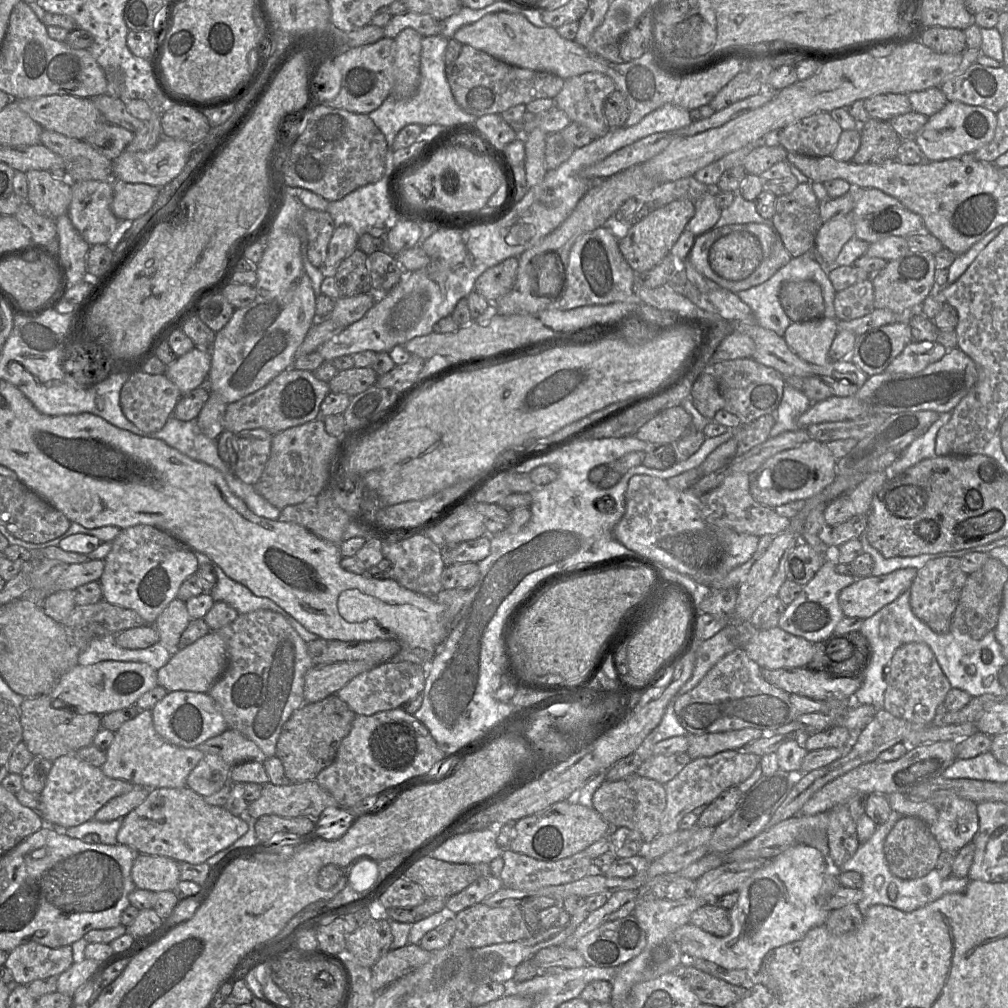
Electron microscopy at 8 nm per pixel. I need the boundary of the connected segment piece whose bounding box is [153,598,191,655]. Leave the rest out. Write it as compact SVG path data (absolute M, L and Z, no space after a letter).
M179 599L172 600L155 621L154 628L159 641L173 655L178 652L181 634L191 620L186 603Z

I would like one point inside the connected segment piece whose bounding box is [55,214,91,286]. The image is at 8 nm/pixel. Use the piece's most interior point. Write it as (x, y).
(73, 249)

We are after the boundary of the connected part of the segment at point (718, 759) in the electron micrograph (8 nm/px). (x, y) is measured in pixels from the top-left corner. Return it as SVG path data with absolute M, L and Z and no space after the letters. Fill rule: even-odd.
M728 750L711 757L692 759L673 779L664 784L666 806L660 819L659 834L679 830L679 821L694 809L709 805L724 790L746 780L759 764L759 756L739 750Z

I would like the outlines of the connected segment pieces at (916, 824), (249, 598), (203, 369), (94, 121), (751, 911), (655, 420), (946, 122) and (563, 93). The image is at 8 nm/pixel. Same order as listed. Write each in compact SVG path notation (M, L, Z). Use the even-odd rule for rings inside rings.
M902 817L892 828L884 843L884 855L890 872L904 880L922 878L935 869L942 853L930 827L916 817Z
M194 551L194 555L199 566L209 564L213 567L217 581L209 594L214 602L225 602L239 614L246 614L257 610L270 610L279 613L306 643L319 638L316 634L309 632L293 616L272 600L266 597L255 596L246 586L229 578L219 566L212 564L211 559L205 554Z
M194 347L176 361L166 365L165 375L180 390L181 395L206 384L211 366L210 351Z
M48 95L15 100L43 130L84 140L104 120L92 99L72 95Z
M795 844L789 848L787 848L784 852L777 855L776 857L768 860L762 867L757 869L738 889L738 898L735 905L729 910L729 920L731 923L731 930L729 934L723 937L713 936L712 934L706 933L700 928L692 925L692 924L686 924L674 932L674 940L677 942L677 944L680 947L681 952L685 956L685 958L696 958L696 959L703 959L708 962L714 963L720 967L722 967L725 970L745 970L748 974L748 980L755 980L758 971L760 969L762 960L764 956L771 950L781 947L783 945L798 941L802 939L806 933L811 930L814 927L824 925L829 913L831 911L828 911L825 907L825 901L827 897L837 888L839 887L839 881L838 881L838 870L829 870L827 868L827 861L821 854L821 852L807 844Z
M674 406L659 412L646 422L635 437L653 444L677 443L691 424L691 415L683 407Z
M948 101L939 112L928 117L927 122L916 134L914 141L928 161L972 157L975 151L993 139L996 125L996 113L982 106Z
M587 72L564 80L563 87L555 97L555 106L563 110L571 122L585 126L593 135L600 138L611 129L603 114L603 103L606 97L615 91L613 80L598 72Z

